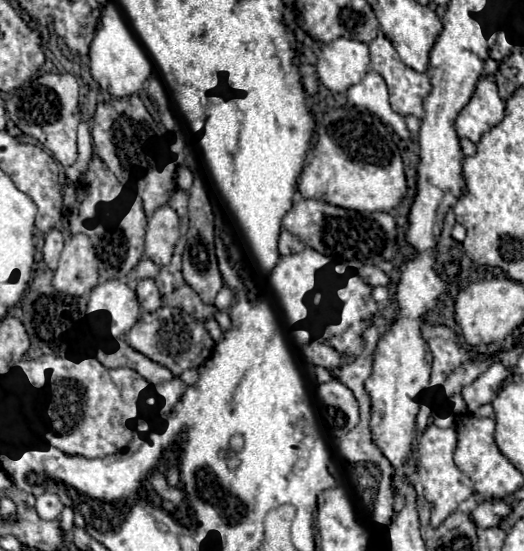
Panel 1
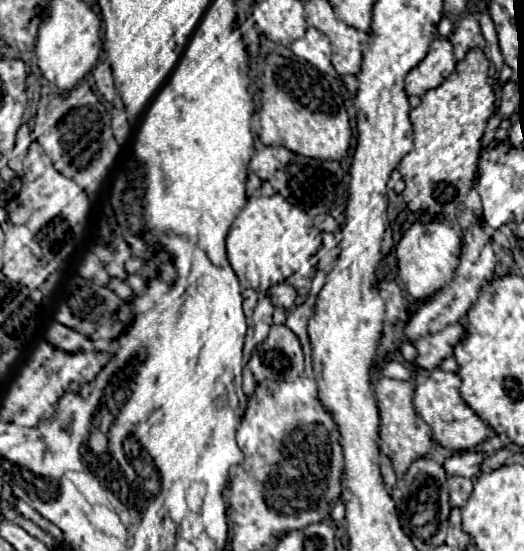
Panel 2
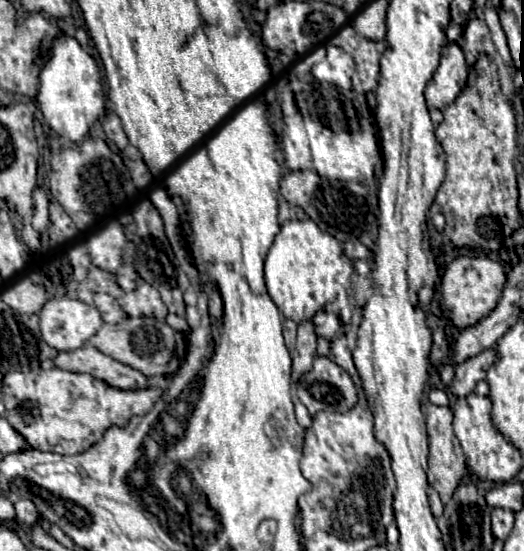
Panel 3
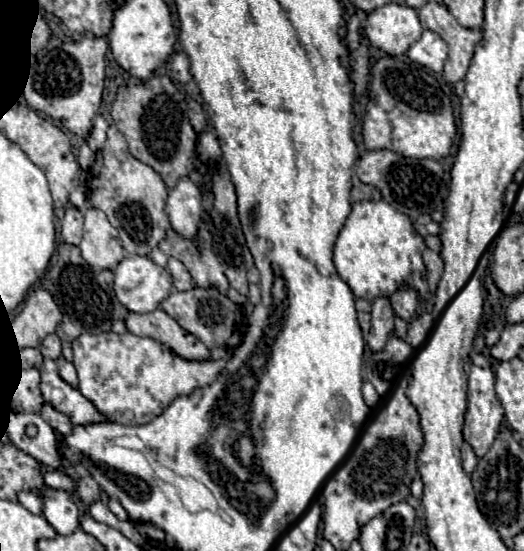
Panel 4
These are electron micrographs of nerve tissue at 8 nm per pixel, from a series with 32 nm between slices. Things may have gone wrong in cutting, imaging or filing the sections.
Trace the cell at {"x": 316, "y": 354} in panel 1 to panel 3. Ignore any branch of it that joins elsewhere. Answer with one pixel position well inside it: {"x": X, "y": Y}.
{"x": 325, "y": 324}

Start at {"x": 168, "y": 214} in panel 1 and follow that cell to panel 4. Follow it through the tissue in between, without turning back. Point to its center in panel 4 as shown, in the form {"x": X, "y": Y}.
{"x": 185, "y": 201}

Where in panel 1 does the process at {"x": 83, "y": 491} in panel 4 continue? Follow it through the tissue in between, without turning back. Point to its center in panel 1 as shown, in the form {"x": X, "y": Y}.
{"x": 49, "y": 506}

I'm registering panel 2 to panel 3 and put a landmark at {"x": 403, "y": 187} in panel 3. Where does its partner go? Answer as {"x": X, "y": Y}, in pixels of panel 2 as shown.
{"x": 371, "y": 160}

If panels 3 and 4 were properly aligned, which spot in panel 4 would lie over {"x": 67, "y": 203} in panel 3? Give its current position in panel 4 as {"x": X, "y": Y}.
{"x": 125, "y": 129}

